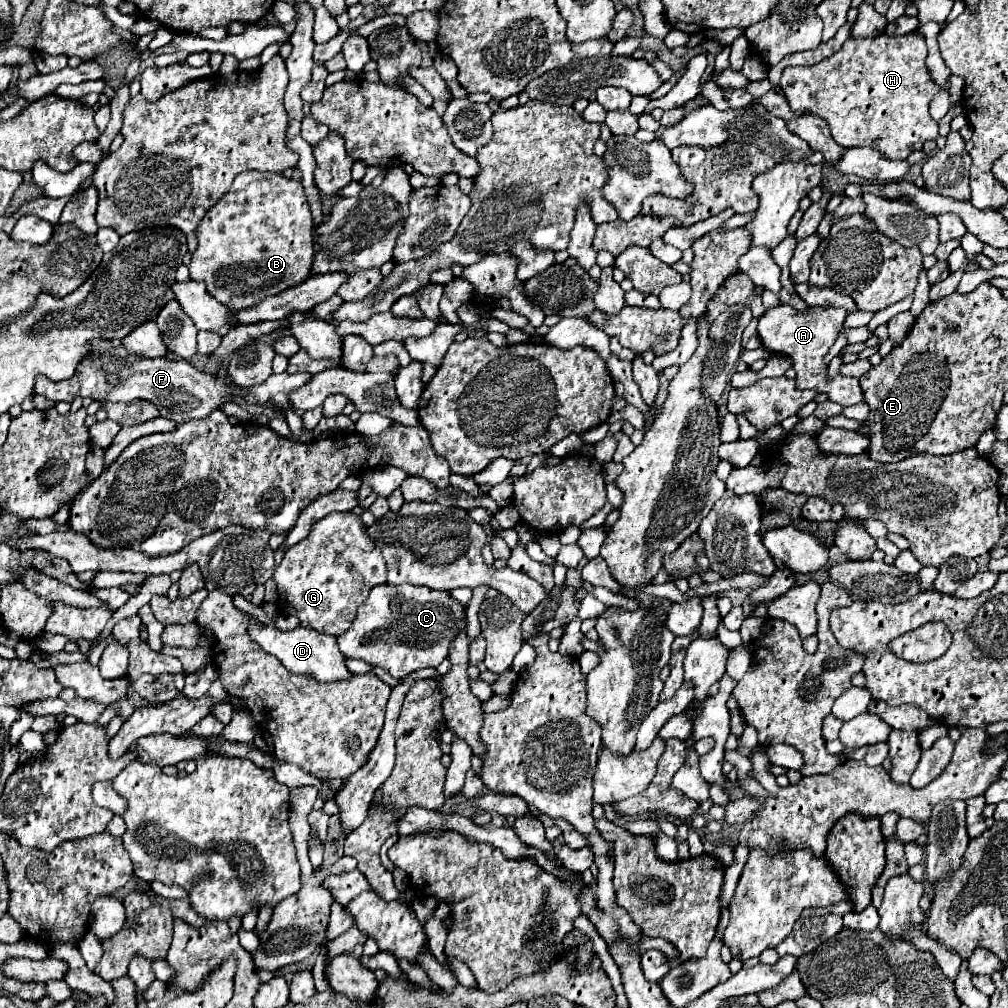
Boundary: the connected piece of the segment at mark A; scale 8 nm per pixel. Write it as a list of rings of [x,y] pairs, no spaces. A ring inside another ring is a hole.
[[[780,303],[768,309],[758,319],[758,337],[762,341],[762,347],[766,347],[770,353],[784,355],[792,361],[792,367],[796,371],[796,389],[814,389],[818,393],[826,393],[830,401],[842,407],[850,407],[862,401],[860,383],[856,377],[846,377],[841,374],[830,379],[824,357],[834,345],[846,315],[848,313],[842,307],[808,307],[806,311],[798,311],[792,305]]]

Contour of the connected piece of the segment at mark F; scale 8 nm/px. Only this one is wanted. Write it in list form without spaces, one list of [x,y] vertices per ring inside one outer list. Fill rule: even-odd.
[[[90,341],[90,353],[86,353],[86,357],[78,363],[76,373],[68,381],[56,383],[56,381],[50,381],[48,377],[38,375],[34,383],[34,393],[40,393],[52,401],[68,401],[68,403],[72,403],[76,397],[90,397],[96,401],[122,401],[122,403],[144,399],[156,405],[162,417],[182,423],[182,421],[206,417],[210,411],[218,409],[220,403],[224,401],[242,403],[242,397],[246,395],[256,395],[260,405],[268,401],[276,401],[282,409],[288,409],[290,407],[288,395],[294,389],[306,385],[310,377],[312,375],[308,373],[296,373],[296,375],[280,373],[280,375],[270,375],[268,381],[264,381],[262,385],[254,385],[250,389],[230,389],[222,379],[218,379],[216,375],[198,371],[188,361],[174,361],[166,357],[160,357],[160,359],[138,357],[136,353],[126,353],[120,341]],[[110,373],[118,373],[116,385],[110,385],[106,381]]]

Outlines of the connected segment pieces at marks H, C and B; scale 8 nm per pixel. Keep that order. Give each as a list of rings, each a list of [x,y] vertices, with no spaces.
[[[880,33],[876,37],[850,39],[838,53],[812,67],[788,67],[782,75],[782,91],[794,111],[818,115],[828,121],[832,137],[842,147],[872,147],[884,153],[888,159],[906,159],[912,151],[922,149],[930,139],[938,137],[938,123],[930,117],[928,105],[940,87],[932,81],[926,69],[926,43],[920,33],[908,33],[900,37],[888,37]]]
[[[376,585],[366,603],[360,605],[356,619],[352,621],[350,629],[342,635],[338,635],[338,647],[346,657],[362,659],[370,665],[378,665],[386,669],[392,677],[406,677],[412,671],[424,669],[424,667],[438,667],[448,657],[448,647],[458,635],[458,631],[466,625],[464,621],[464,607],[450,597],[448,591],[434,591],[426,587],[414,587],[414,585]]]
[[[246,171],[240,173],[232,189],[206,213],[198,225],[198,249],[190,261],[190,279],[204,281],[206,291],[228,309],[240,311],[258,305],[262,299],[282,293],[310,277],[310,265],[314,259],[312,239],[312,213],[306,205],[306,193],[302,183],[286,179],[280,173]]]

